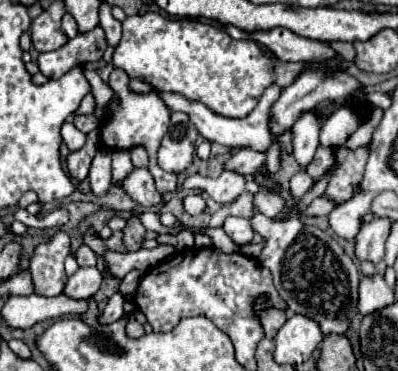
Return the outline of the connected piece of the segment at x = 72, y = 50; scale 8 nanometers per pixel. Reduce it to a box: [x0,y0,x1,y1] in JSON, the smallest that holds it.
[37,27,107,79]

